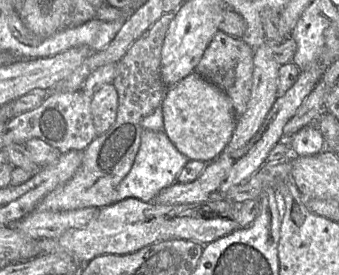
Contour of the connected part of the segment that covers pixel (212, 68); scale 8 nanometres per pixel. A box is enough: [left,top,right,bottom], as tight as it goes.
[195,31,254,117]

